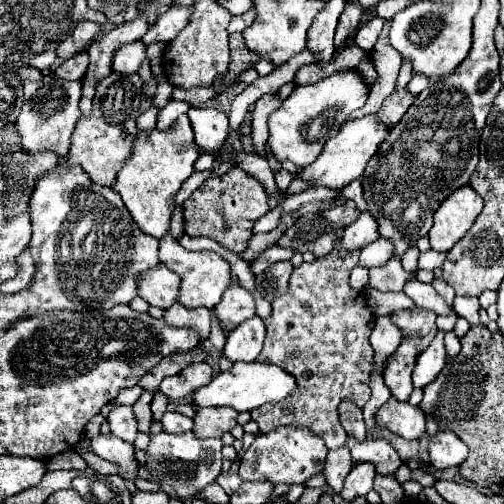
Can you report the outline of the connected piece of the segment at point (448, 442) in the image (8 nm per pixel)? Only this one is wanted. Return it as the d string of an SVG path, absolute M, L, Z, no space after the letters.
M437 432L429 444L431 466L443 470L459 466L467 458L467 446L453 432Z

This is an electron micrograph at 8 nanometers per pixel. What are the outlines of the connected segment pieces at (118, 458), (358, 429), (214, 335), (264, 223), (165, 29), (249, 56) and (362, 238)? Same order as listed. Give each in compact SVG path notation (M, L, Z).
M97 436L89 440L87 444L97 456L115 462L121 466L123 474L133 480L137 476L137 464L135 464L135 446L117 438L117 436Z
M343 400L339 404L339 418L341 426L345 428L347 434L355 436L357 440L365 440L365 422L363 422L363 410L355 406L355 402Z
M211 309L211 332L208 339L219 352L223 350L223 346L226 343L226 336L219 326L214 309Z
M269 210L261 220L257 220L255 222L255 228L253 228L253 232L257 234L257 232L271 232L271 230L275 230L277 228L277 224L279 224L279 210Z
M169 8L147 30L147 34L141 38L141 42L143 44L151 44L151 42L171 42L183 30L183 26L187 24L189 16L191 16L191 8Z
M231 34L229 36L229 46L231 46L231 62L229 62L227 72L219 78L223 86L231 86L243 70L253 68L255 62L259 60L259 56L255 52L245 48L245 42L243 42L241 34Z
M361 212L361 216L343 232L341 244L339 244L339 254L351 254L353 250L363 250L367 244L375 242L379 238L377 232L377 222L371 218L371 214Z

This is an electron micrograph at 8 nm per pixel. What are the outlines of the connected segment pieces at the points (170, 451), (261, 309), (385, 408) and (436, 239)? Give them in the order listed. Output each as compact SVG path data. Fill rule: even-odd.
M183 432L183 434L157 434L151 436L149 448L145 450L147 460L145 460L145 468L149 472L149 478L157 484L167 484L173 488L173 492L177 494L177 498L181 500L191 500L197 496L197 492L201 492L207 484L215 482L215 478L221 472L221 440L219 438L207 438L207 440L199 440L195 438L191 432Z
M255 292L253 298L255 298L255 306L257 306L257 316L261 316L263 320L271 318L271 304L259 292Z
M393 396L377 410L375 420L379 426L407 440L419 440L427 430L425 414L417 406L411 406L409 402L399 402Z
M471 186L455 190L435 212L435 224L429 230L431 248L449 252L465 236L481 210L483 198Z

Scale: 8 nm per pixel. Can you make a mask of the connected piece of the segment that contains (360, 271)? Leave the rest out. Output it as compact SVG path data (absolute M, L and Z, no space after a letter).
M355 266L351 270L351 288L355 292L363 292L363 288L367 286L367 274L369 274L369 270L361 268L361 266Z

